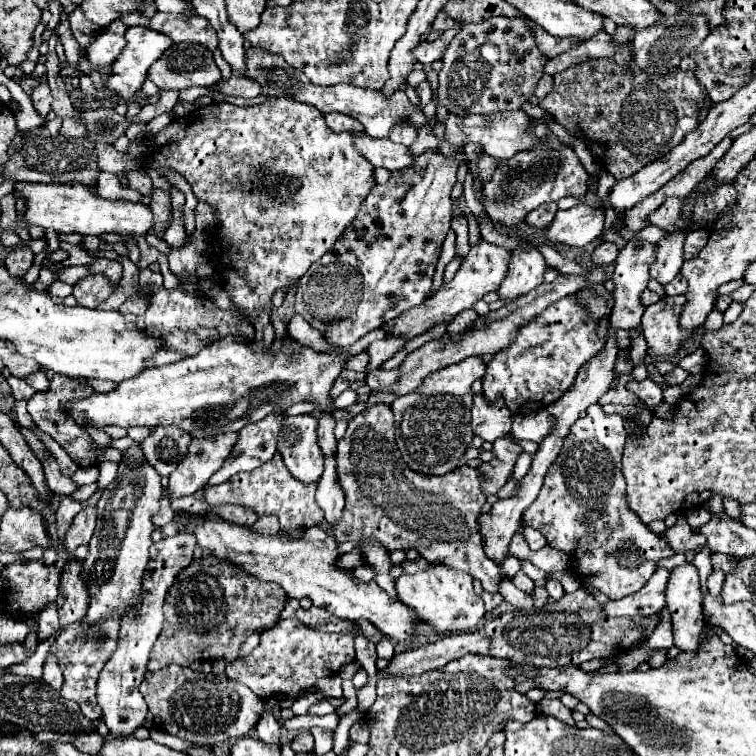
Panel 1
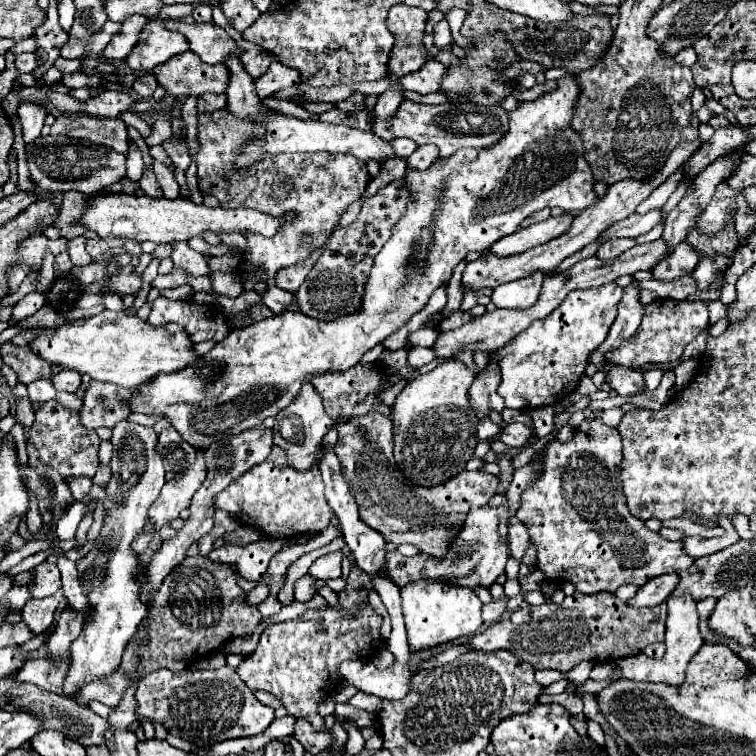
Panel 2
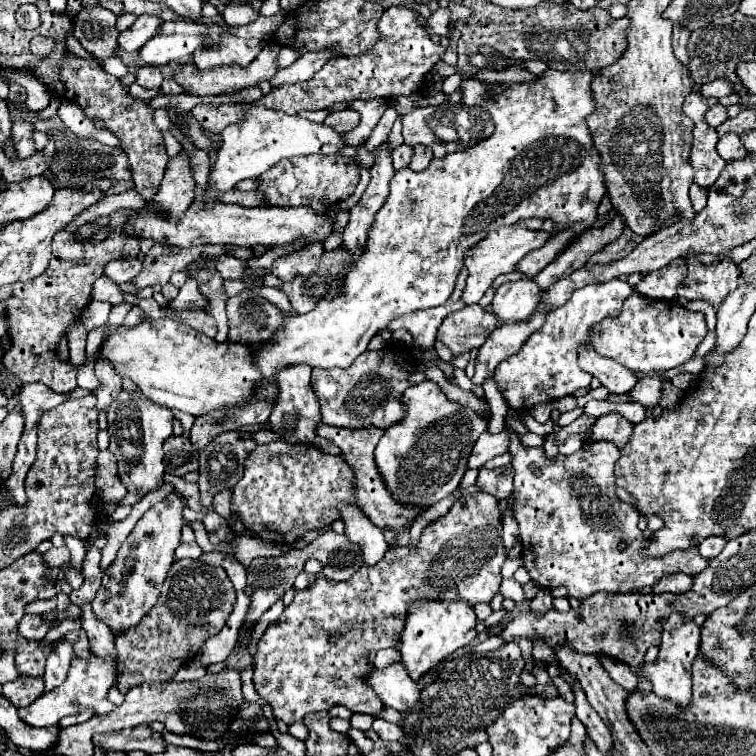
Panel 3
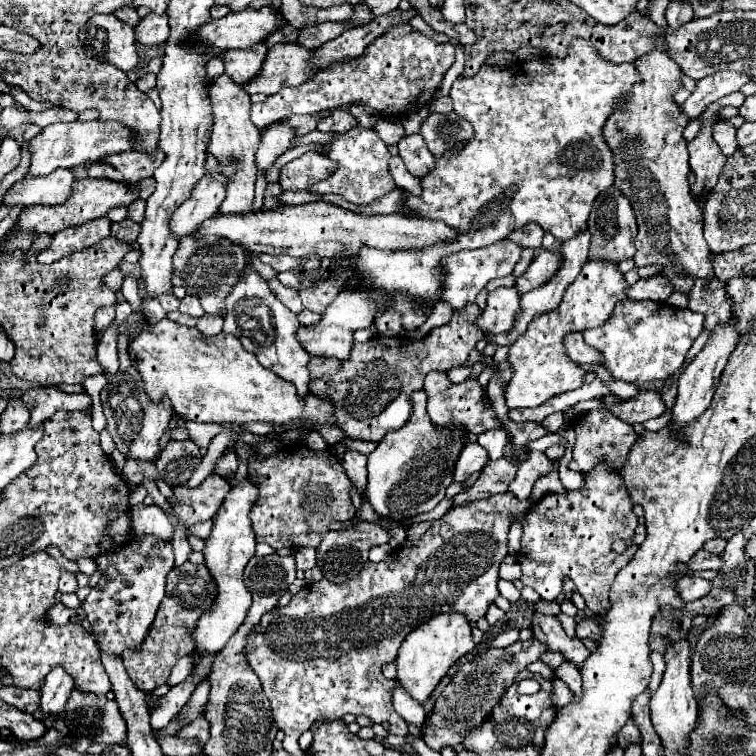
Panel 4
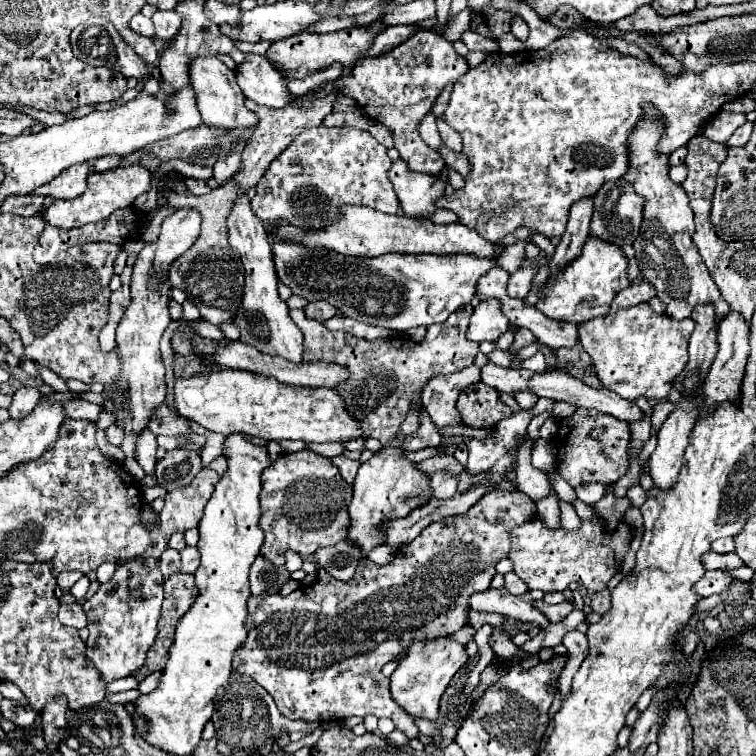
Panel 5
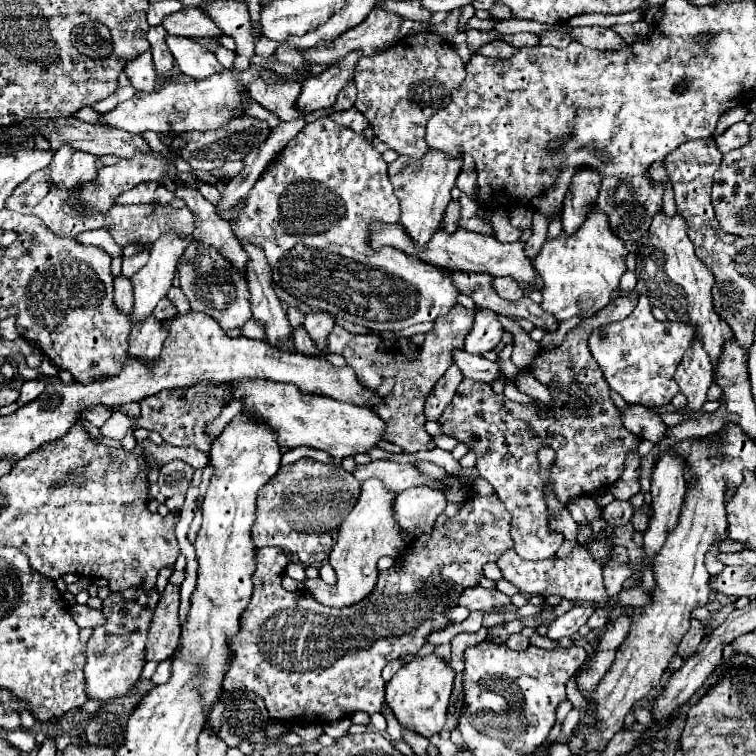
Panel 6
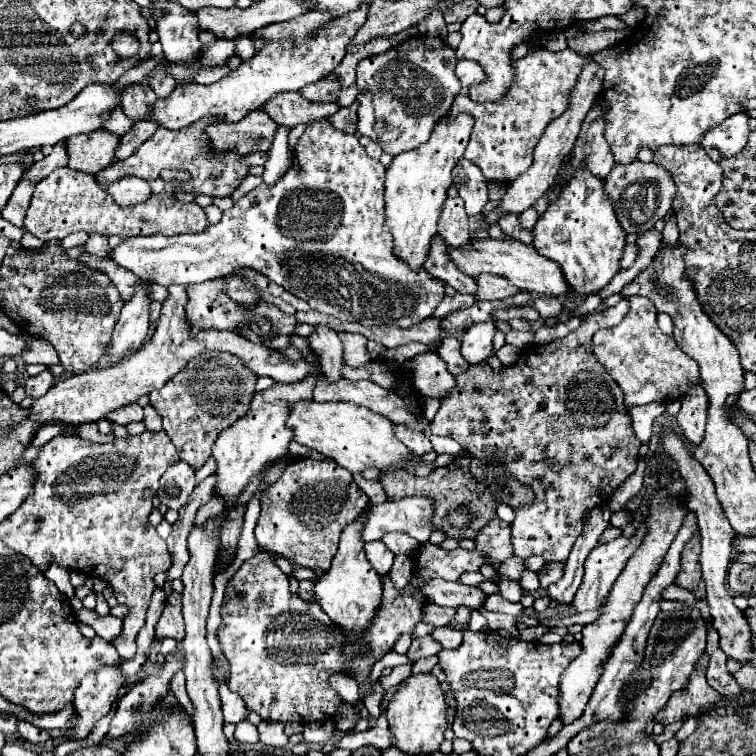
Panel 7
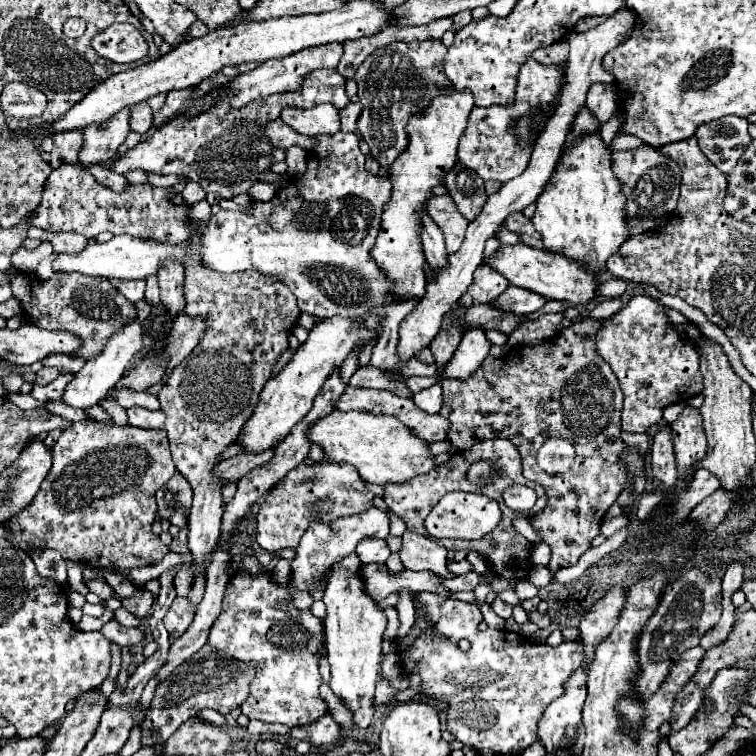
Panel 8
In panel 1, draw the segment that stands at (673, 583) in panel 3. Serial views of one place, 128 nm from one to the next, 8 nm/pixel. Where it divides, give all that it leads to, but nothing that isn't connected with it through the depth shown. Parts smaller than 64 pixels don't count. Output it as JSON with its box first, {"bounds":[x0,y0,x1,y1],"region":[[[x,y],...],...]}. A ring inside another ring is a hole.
{"bounds":[602,568,670,616],"region":[[[658,568],[646,586],[638,594],[630,594],[630,598],[610,600],[602,610],[612,616],[648,616],[658,614],[664,608],[664,590],[670,572],[666,568]]]}

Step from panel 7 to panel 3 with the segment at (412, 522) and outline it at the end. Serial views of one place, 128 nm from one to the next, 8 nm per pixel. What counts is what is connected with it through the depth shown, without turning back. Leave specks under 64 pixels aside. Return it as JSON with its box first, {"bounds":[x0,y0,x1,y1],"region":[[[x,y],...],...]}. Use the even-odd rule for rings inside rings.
{"bounds":[468,434,508,470],"region":[[[480,434],[480,438],[474,444],[474,450],[468,458],[468,468],[470,470],[480,470],[488,460],[492,460],[498,454],[506,454],[508,450],[508,434]]]}

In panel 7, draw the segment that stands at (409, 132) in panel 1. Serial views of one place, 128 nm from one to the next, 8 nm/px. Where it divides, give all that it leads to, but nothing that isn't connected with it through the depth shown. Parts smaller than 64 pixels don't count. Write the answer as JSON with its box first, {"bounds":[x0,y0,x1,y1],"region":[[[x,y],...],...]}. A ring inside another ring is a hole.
{"bounds":[386,114,474,272],"region":[[[458,114],[454,118],[442,118],[436,122],[432,136],[426,144],[394,156],[386,168],[386,228],[394,240],[394,256],[408,264],[412,272],[424,268],[428,258],[430,240],[436,234],[436,222],[446,200],[446,190],[452,184],[452,168],[464,156],[474,118],[470,114]]]}

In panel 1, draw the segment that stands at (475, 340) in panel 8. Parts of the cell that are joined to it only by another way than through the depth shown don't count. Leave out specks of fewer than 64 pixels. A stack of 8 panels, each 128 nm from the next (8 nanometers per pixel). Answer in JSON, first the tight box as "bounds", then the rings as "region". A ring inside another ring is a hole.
{"bounds":[498,248,546,302],"region":[[[520,248],[512,250],[510,274],[504,278],[498,288],[498,296],[502,302],[512,302],[532,290],[536,290],[544,282],[546,262],[536,248]]]}

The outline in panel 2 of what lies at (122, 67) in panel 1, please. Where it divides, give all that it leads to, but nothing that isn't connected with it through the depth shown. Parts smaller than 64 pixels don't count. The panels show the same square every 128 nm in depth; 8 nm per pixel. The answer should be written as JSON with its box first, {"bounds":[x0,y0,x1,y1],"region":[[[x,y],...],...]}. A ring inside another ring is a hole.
{"bounds":[126,20,188,70],"region":[[[150,20],[138,46],[128,54],[126,62],[132,70],[154,70],[158,64],[168,62],[172,56],[188,50],[188,40],[180,32],[168,30],[162,20]]]}

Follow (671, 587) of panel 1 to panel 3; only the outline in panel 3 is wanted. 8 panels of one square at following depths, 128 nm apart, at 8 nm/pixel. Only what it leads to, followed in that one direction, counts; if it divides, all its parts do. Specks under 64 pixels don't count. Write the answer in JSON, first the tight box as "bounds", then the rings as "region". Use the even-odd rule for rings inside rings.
{"bounds":[642,614,700,710],"region":[[[672,614],[664,624],[658,660],[654,664],[646,662],[642,664],[646,678],[652,680],[654,694],[658,698],[676,704],[680,710],[686,710],[692,702],[692,662],[698,656],[698,644],[700,644],[700,628],[692,620],[686,620],[680,614]]]}

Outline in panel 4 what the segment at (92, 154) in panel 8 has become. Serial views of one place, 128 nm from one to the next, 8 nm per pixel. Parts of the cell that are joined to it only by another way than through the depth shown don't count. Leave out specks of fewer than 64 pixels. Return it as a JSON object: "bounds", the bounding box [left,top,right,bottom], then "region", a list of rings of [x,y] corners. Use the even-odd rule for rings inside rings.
{"bounds":[2,170,76,206],"region":[[[56,170],[54,174],[48,174],[46,178],[30,178],[30,182],[14,184],[2,202],[10,206],[14,204],[22,204],[22,206],[64,204],[66,198],[72,196],[74,180],[76,178],[72,170]]]}

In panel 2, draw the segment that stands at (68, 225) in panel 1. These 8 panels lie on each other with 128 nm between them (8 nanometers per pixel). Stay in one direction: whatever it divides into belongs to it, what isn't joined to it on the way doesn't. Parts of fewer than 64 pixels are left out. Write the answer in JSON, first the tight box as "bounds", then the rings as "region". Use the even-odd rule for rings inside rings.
{"bounds":[82,194,280,244],"region":[[[108,194],[90,200],[82,226],[86,230],[96,232],[100,238],[130,238],[136,242],[150,240],[154,244],[176,244],[190,242],[194,236],[202,236],[204,232],[252,232],[266,238],[272,238],[280,230],[280,218],[262,214],[258,210],[248,208],[208,208],[204,204],[194,204],[190,198],[150,198],[150,196],[134,196],[134,194]]]}

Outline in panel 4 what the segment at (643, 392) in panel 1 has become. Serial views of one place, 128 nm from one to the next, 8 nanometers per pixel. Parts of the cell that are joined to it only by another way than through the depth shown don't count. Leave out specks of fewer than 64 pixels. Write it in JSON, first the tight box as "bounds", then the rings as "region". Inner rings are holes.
{"bounds":[562,332,602,364],"region":[[[570,332],[562,344],[564,344],[564,350],[570,356],[570,360],[574,360],[578,364],[600,364],[602,362],[602,356],[594,348],[586,346],[580,332]]]}

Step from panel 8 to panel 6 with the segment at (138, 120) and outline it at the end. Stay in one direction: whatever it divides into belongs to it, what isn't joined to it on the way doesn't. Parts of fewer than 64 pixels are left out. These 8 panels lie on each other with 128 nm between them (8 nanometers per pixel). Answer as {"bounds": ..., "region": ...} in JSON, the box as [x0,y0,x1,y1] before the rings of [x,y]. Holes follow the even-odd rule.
{"bounds":[124,50,156,94],"region":[[[146,50],[144,54],[140,54],[132,62],[128,62],[124,72],[136,92],[150,94],[156,90],[156,72],[154,72],[154,64],[152,64],[152,50]]]}

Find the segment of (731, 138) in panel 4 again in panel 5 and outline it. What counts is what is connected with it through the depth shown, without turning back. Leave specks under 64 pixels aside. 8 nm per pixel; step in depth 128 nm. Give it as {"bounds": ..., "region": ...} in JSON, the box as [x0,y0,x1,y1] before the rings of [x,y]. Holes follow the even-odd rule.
{"bounds":[704,110,746,142],"region":[[[720,110],[714,120],[706,126],[704,136],[714,140],[714,142],[726,142],[726,138],[730,138],[730,134],[742,126],[746,122],[746,114],[744,112],[728,112],[728,110]]]}

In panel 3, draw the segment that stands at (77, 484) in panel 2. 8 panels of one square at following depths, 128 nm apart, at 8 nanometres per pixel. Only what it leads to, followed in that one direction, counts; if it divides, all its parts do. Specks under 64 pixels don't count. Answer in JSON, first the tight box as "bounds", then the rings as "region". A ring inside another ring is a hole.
{"bounds":[43,546,70,567],"region":[[[66,546],[52,547],[43,556],[48,567],[58,567],[70,560],[70,552]]]}

